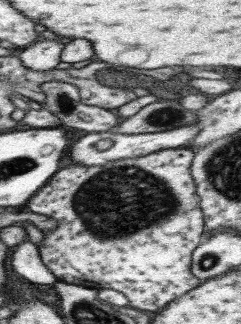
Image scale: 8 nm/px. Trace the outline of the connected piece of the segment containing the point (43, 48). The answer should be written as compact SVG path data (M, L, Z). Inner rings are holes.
M35 40L33 45L21 48L16 57L25 68L35 72L45 72L59 64L61 48L63 44L55 40L45 40L45 42Z

